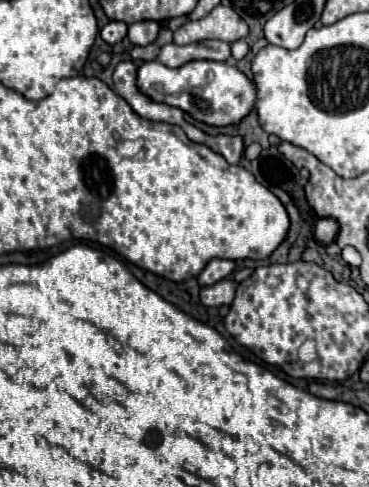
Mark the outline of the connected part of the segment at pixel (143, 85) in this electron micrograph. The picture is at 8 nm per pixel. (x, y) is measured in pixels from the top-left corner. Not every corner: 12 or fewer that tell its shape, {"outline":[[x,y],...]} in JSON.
{"outline":[[192,60],[138,70],[138,88],[210,126],[240,122],[256,86],[236,66]]}

